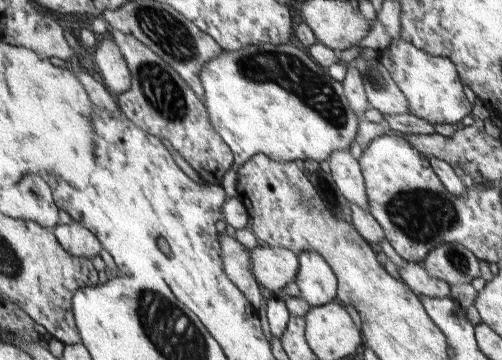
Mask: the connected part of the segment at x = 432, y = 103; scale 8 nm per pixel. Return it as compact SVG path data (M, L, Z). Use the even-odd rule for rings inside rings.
M399 38L392 39L390 47L380 52L378 60L388 67L390 78L406 96L408 108L416 118L426 120L432 125L458 125L460 121L469 120L473 105L464 93L464 86L458 78L456 66L448 58L430 56L424 50L419 50L410 42L404 42Z

